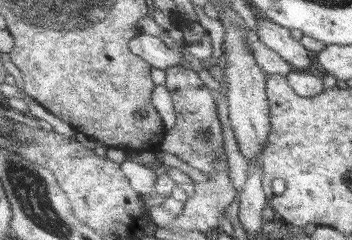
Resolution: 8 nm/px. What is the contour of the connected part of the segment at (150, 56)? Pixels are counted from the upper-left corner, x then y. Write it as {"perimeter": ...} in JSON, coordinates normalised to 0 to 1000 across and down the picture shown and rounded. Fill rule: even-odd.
{"perimeter":[[[398,142],[366,171],[372,221],[418,254],[435,283],[474,300],[483,283],[523,267],[531,229],[523,213],[491,213],[452,154]]]}

